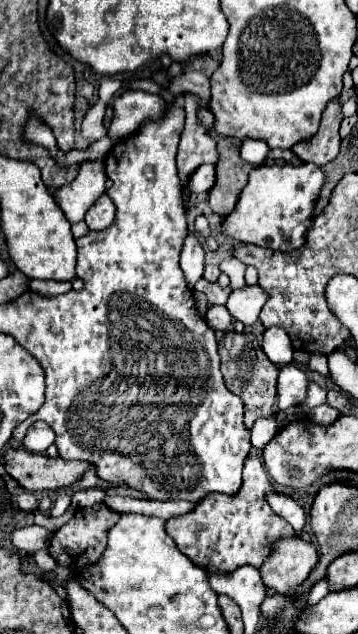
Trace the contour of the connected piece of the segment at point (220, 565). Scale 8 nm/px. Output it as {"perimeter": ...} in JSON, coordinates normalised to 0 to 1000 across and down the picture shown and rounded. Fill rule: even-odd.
{"perimeter":[[[690,722],[679,738],[679,767],[662,782],[606,779],[573,782],[534,808],[478,817],[466,823],[466,842],[489,852],[494,864],[550,893],[578,902],[640,905],[662,896],[696,890],[723,896],[735,883],[751,877],[751,864],[763,852],[824,845],[818,833],[779,817],[740,789],[740,776],[757,773],[757,760],[746,754],[746,741],[723,722]]]}

